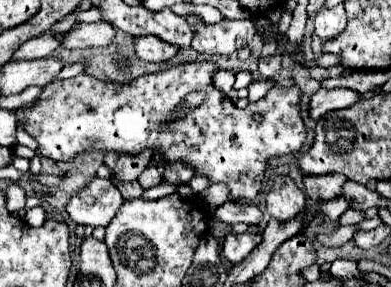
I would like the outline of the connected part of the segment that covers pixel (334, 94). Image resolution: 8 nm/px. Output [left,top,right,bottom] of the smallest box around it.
[310,89,360,121]

